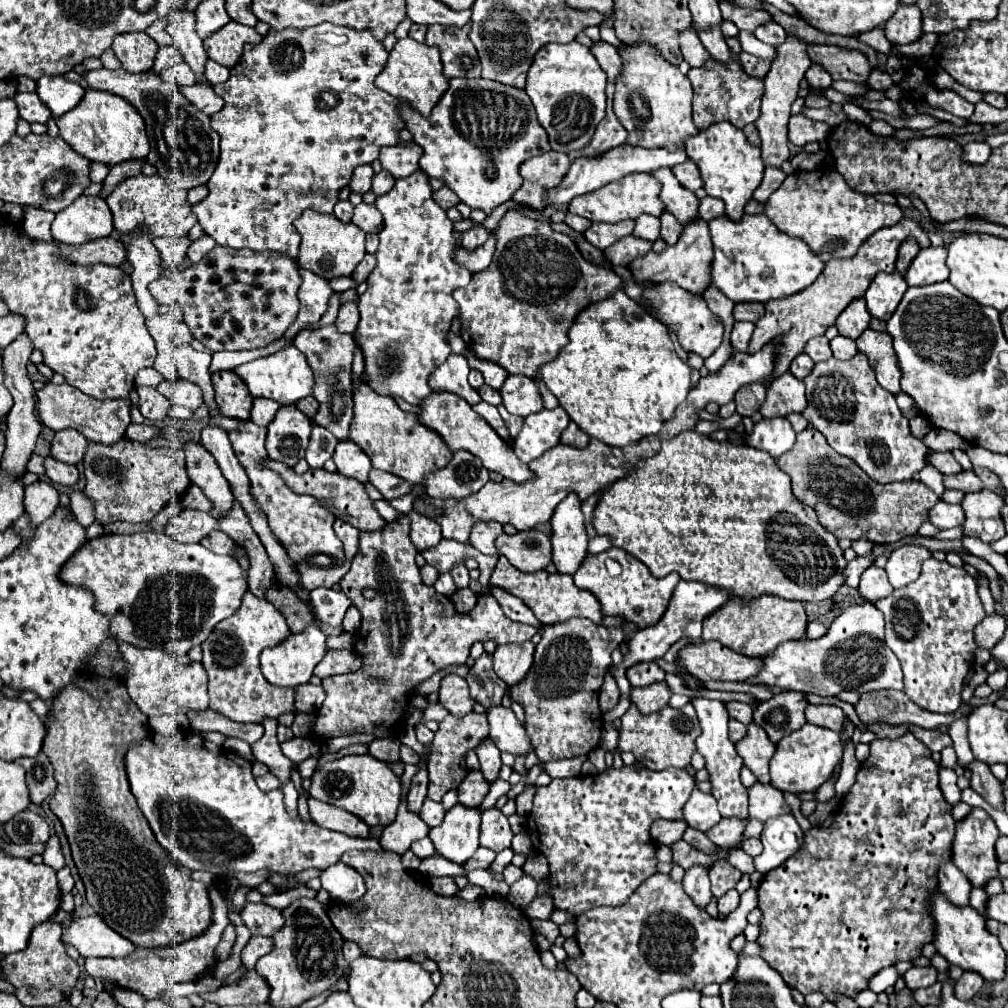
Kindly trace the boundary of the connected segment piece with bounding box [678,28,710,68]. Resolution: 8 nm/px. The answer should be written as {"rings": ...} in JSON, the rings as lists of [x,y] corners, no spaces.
{"rings":[[[692,28],[684,30],[682,36],[678,38],[680,40],[680,50],[682,50],[682,56],[684,60],[694,68],[694,66],[704,66],[710,58],[710,54],[706,52],[706,48],[702,46],[700,38],[694,34]]]}

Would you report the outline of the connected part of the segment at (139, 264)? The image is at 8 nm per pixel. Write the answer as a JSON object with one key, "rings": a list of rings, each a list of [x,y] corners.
{"rings":[[[142,232],[142,234],[132,234],[132,236],[120,236],[120,240],[128,248],[128,262],[132,264],[132,286],[136,294],[136,302],[140,312],[146,318],[154,318],[160,312],[158,302],[148,292],[148,284],[154,282],[158,276],[164,274],[162,266],[162,256],[158,248],[152,244],[152,240]]]}

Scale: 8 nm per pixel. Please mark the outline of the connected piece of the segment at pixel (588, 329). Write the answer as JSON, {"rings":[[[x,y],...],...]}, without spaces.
{"rings":[[[616,290],[610,298],[586,306],[568,330],[568,338],[570,342],[560,350],[556,360],[540,368],[542,382],[558,398],[570,420],[592,438],[624,448],[646,436],[656,436],[662,424],[670,420],[676,408],[686,400],[690,390],[690,368],[678,358],[666,326],[652,314],[646,314],[624,290]]]}

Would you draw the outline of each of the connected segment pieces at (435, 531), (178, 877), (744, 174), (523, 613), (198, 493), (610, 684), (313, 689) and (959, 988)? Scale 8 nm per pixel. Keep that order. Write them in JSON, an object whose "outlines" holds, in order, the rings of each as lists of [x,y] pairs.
{"outlines":[[[[410,512],[408,516],[410,516],[410,526],[412,526],[410,540],[418,548],[418,552],[428,550],[442,540],[440,526],[432,518],[422,516],[422,514],[414,514],[414,512]]],[[[96,674],[88,678],[82,676],[80,682],[66,686],[54,698],[52,714],[54,718],[46,724],[48,734],[42,746],[42,752],[54,766],[54,778],[58,782],[58,788],[50,800],[50,810],[60,818],[64,826],[72,848],[72,858],[86,886],[88,904],[112,930],[116,930],[136,946],[176,946],[202,934],[210,926],[212,914],[208,888],[202,882],[192,880],[190,870],[178,866],[178,862],[174,862],[174,858],[170,858],[170,854],[162,850],[152,834],[152,828],[148,826],[148,820],[140,814],[140,808],[136,806],[126,780],[124,754],[130,742],[146,738],[148,716],[134,706],[122,680]]],[[[716,122],[706,130],[700,130],[698,136],[692,136],[686,142],[686,154],[700,168],[704,190],[708,196],[722,198],[726,204],[726,216],[732,220],[742,218],[744,204],[752,198],[752,192],[760,186],[764,174],[764,162],[760,156],[760,148],[752,146],[742,130],[738,130],[730,122]]],[[[492,588],[490,594],[498,600],[502,612],[510,618],[510,620],[516,620],[516,622],[524,622],[524,624],[532,624],[532,626],[540,626],[538,618],[532,614],[532,610],[516,596],[508,594],[506,590],[502,588]]],[[[194,484],[182,496],[182,506],[192,508],[192,510],[204,510],[204,512],[210,512],[214,508],[212,502],[206,498],[206,494],[202,494],[202,490],[198,490],[198,486]]],[[[607,669],[604,676],[604,684],[602,685],[601,691],[598,695],[599,706],[602,714],[613,709],[620,697],[620,690],[613,676],[611,675],[610,669]]],[[[314,684],[298,686],[294,692],[296,692],[296,712],[316,712],[326,696],[322,686],[314,686]]],[[[964,972],[960,976],[960,980],[956,982],[956,986],[954,986],[956,998],[960,998],[960,1000],[972,1000],[972,996],[982,988],[982,984],[984,984],[984,978],[980,974]]]]}

